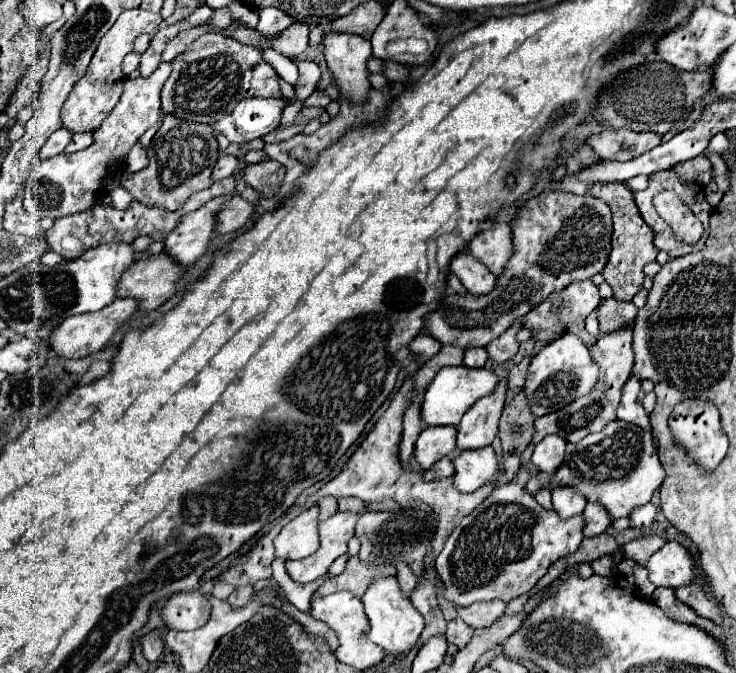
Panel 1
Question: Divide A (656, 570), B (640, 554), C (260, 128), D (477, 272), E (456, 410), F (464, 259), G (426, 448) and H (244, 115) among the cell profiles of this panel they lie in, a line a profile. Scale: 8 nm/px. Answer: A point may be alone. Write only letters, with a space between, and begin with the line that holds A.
A
B
C H
D F
E
G

